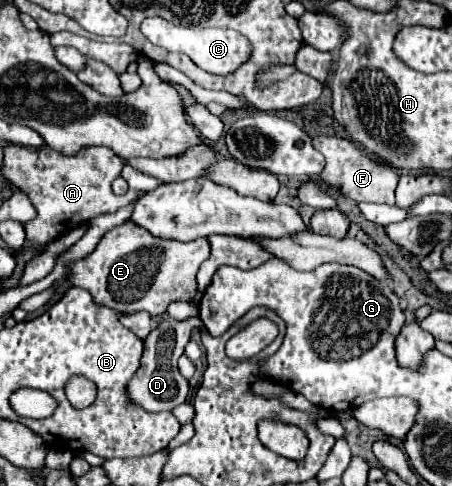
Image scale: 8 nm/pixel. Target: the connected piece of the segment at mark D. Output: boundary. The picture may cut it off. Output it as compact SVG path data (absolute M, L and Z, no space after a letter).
M163 319L157 329L145 339L145 351L141 357L141 367L133 375L133 379L127 385L129 397L133 403L143 407L145 411L171 411L173 407L181 405L189 397L189 383L187 379L179 373L177 359L183 355L183 349L191 337L191 319L189 321L173 321L173 319Z

